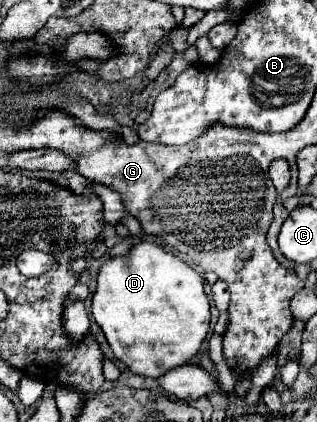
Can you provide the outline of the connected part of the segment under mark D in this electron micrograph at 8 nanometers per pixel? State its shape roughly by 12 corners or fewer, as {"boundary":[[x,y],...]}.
{"boundary":[[154,241],[100,267],[92,315],[152,379],[210,327],[202,277]]}

